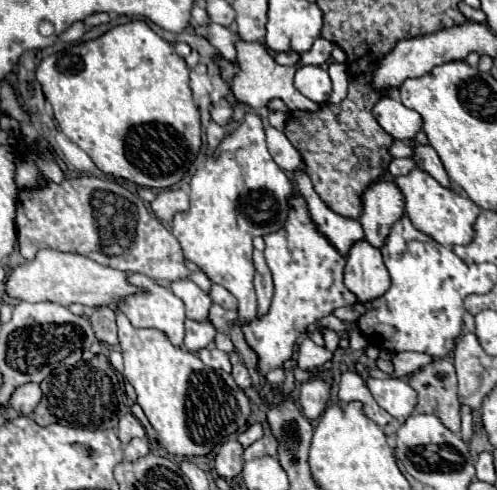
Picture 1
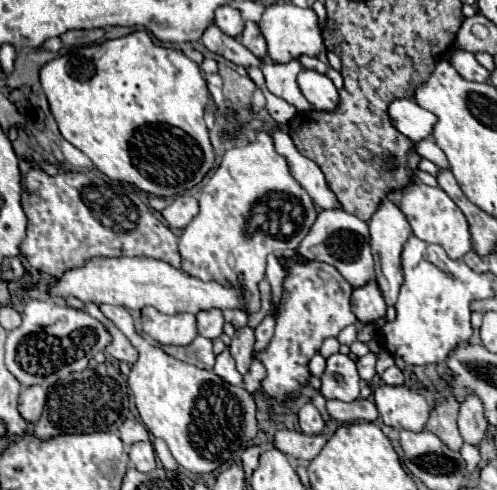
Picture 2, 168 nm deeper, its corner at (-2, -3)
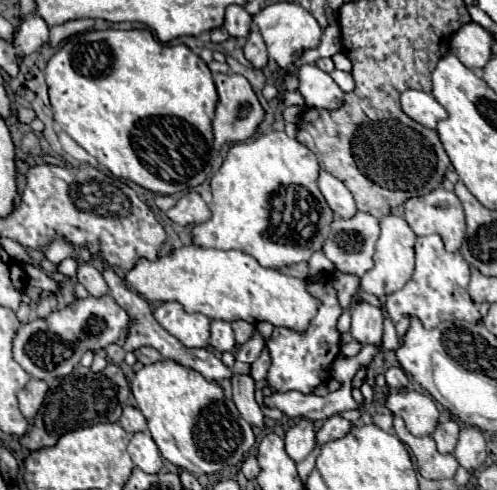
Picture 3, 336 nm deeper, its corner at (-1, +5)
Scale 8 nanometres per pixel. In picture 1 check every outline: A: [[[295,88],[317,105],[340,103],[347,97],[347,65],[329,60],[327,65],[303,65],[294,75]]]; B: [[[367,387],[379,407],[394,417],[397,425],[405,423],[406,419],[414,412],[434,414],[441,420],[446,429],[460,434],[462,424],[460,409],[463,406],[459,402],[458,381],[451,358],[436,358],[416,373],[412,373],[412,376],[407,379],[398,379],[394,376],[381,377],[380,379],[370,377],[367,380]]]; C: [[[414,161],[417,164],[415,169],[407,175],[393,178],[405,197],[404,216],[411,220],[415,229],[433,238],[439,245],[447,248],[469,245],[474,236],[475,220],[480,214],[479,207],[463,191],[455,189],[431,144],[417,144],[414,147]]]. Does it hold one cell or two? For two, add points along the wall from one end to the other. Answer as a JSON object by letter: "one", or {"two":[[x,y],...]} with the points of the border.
{"A":{"two":[[325,65],[325,70],[331,82],[329,101]]},"B":{"two":[[407,379],[408,384],[416,393],[416,404],[414,407],[416,411]]},"C":{"two":[[416,168],[428,172],[443,186],[454,189]]}}

